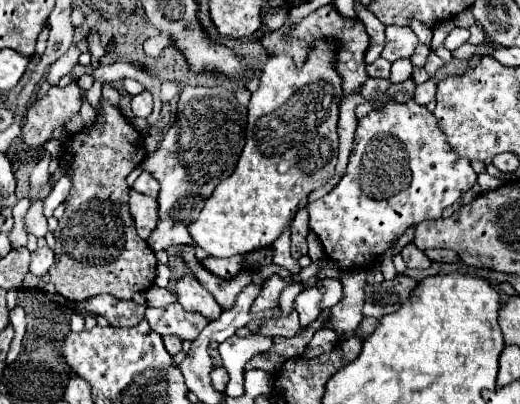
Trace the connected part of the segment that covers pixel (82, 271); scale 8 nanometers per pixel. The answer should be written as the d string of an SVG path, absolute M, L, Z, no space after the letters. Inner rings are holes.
M104 97L100 99L100 103L102 103L102 111L100 111L102 119L96 119L92 125L80 129L78 133L70 133L68 147L62 147L62 157L60 157L66 169L66 175L72 179L72 187L70 187L68 197L64 199L66 211L54 231L56 265L48 271L48 279L54 283L56 291L70 301L86 301L102 293L110 293L118 299L132 299L134 293L146 291L154 285L156 265L158 265L148 243L138 237L134 219L128 211L130 187L126 183L126 177L146 157L144 139L134 129L134 125L118 111L118 107L114 107ZM64 149L76 149L76 151L64 157Z

